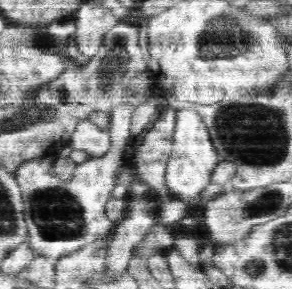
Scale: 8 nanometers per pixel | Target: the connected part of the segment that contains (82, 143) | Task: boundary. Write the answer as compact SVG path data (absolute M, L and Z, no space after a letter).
M89 119L80 122L70 140L73 149L81 150L89 158L102 157L110 148L110 132L91 124Z

